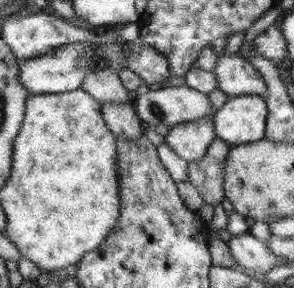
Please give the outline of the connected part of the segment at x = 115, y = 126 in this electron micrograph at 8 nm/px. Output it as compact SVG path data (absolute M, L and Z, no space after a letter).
M101 103L101 116L116 136L137 141L144 135L145 124L137 116L132 104L127 103Z

